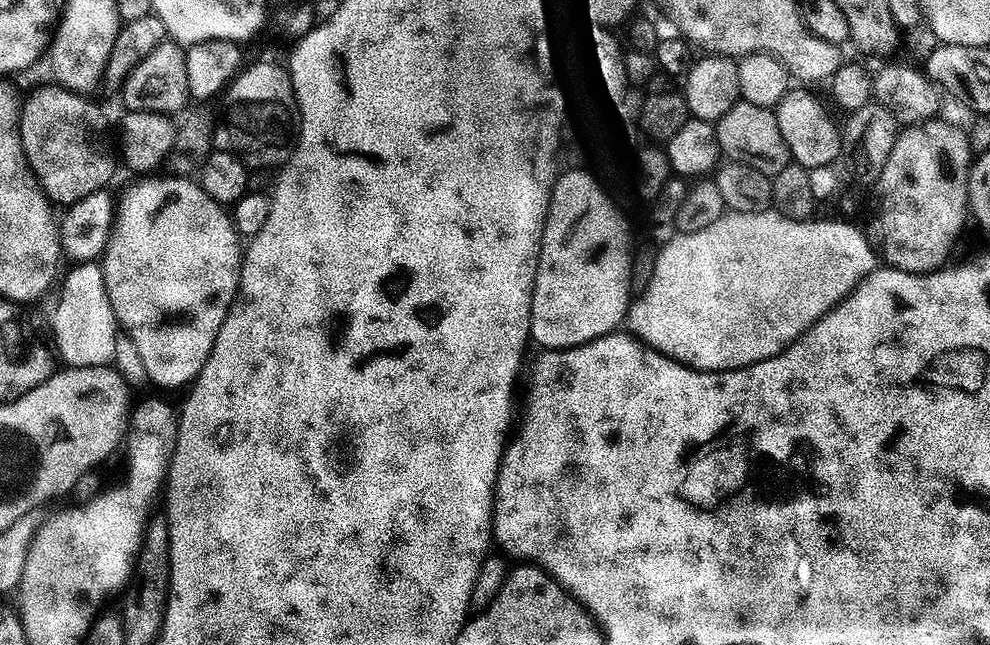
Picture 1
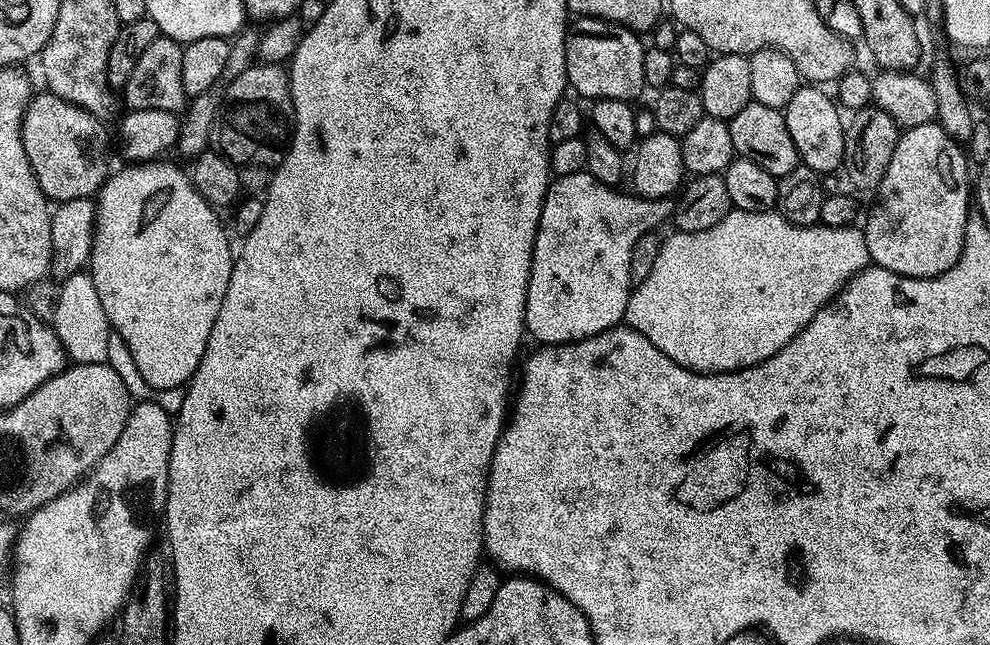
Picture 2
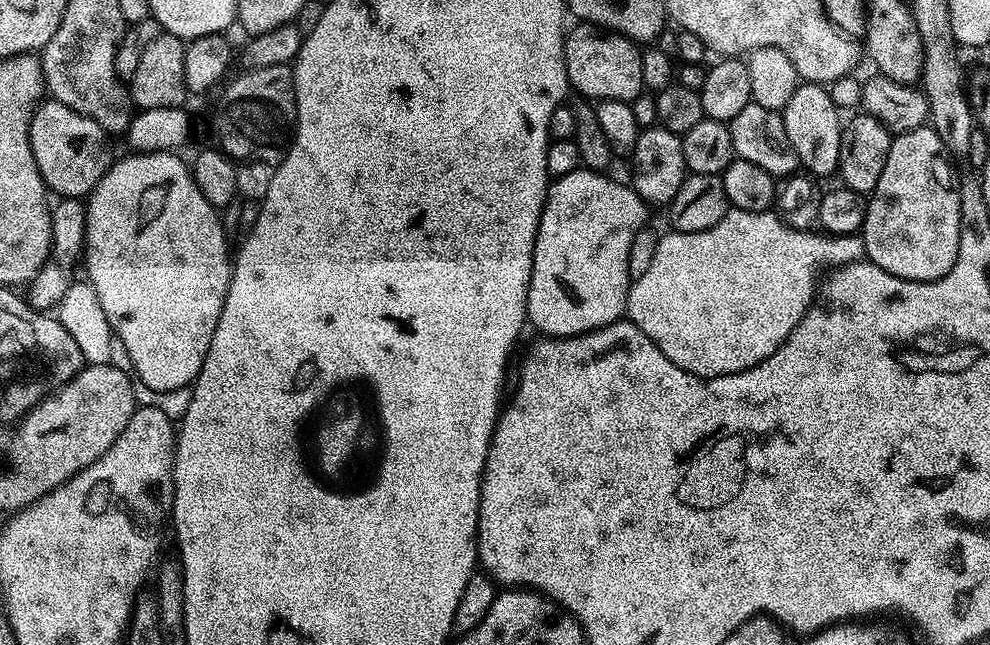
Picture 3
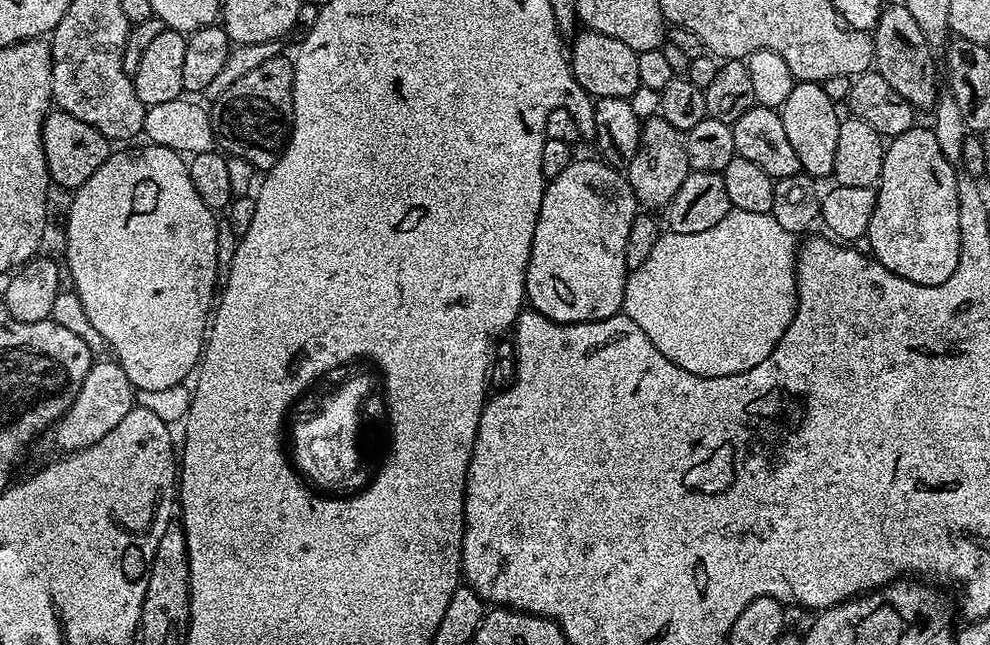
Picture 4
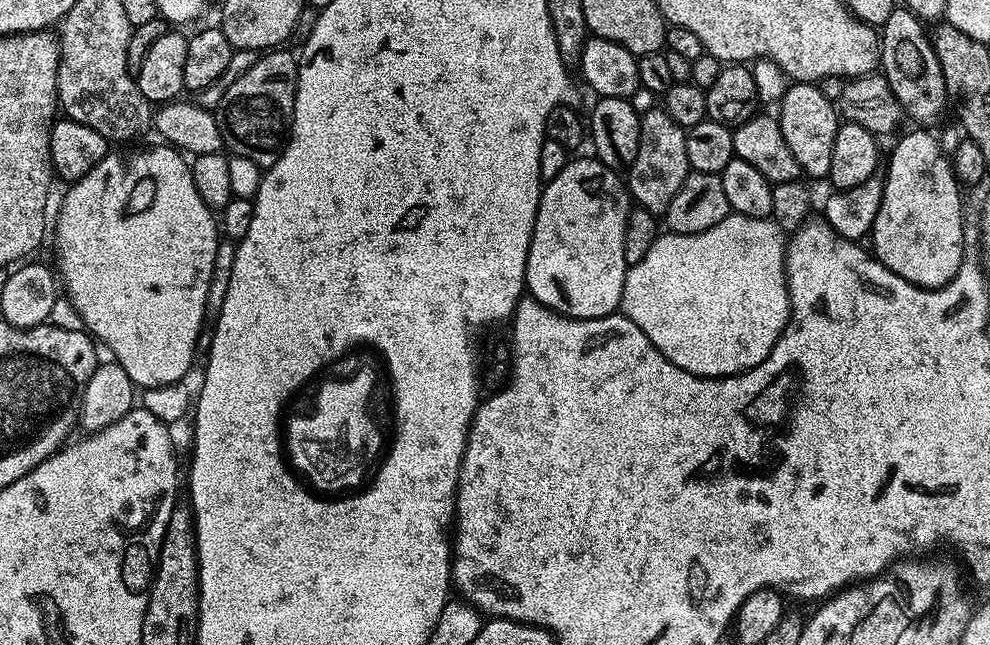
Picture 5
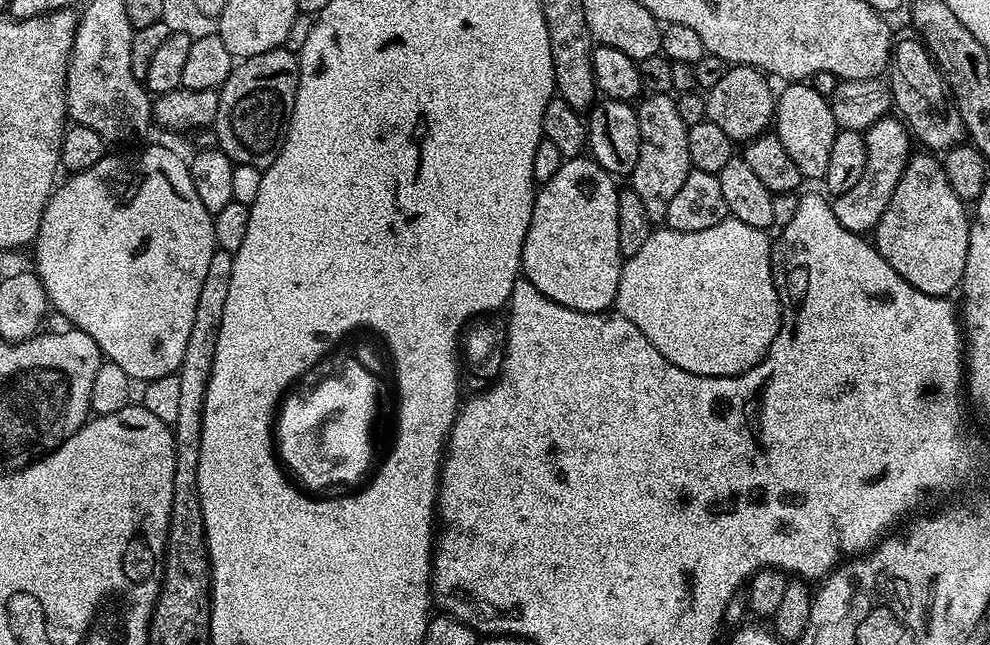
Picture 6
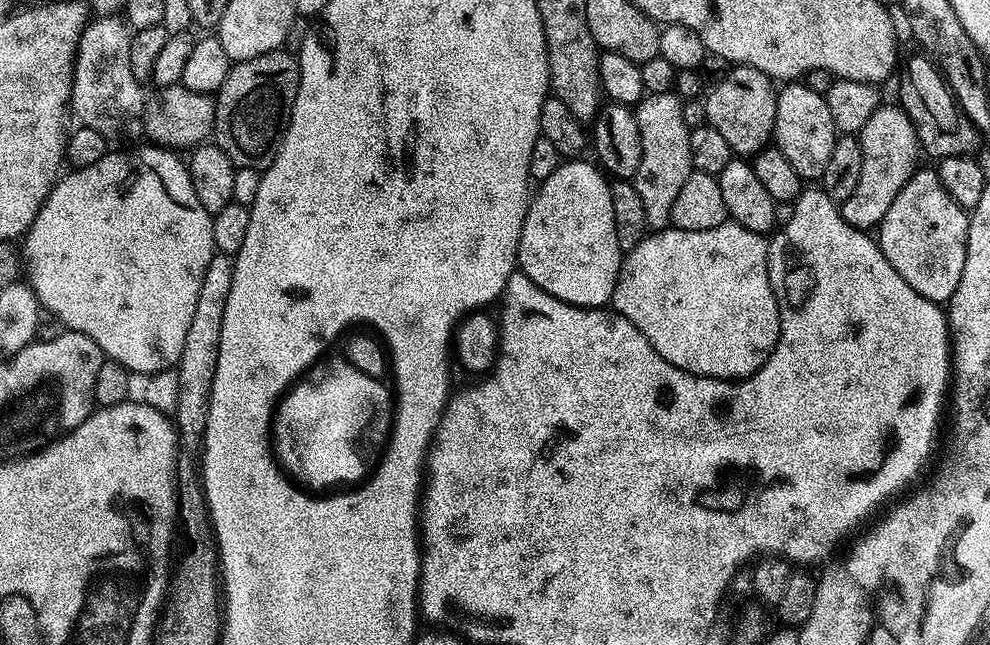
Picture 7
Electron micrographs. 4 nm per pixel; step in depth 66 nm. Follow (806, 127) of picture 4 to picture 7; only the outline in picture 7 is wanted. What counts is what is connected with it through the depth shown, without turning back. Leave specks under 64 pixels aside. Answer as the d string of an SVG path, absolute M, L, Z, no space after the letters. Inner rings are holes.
M802 82L785 83L777 91L774 146L786 154L786 162L794 166L801 181L816 182L823 178L837 139L834 118L830 118L830 106L826 106L822 94L814 94L814 90Z

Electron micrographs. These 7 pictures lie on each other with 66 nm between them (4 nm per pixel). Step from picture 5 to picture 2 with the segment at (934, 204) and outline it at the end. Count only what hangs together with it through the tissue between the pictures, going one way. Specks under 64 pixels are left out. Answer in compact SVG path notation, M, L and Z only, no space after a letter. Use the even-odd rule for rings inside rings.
M939 122L905 128L901 131L900 137L898 137L894 146L894 154L890 157L890 166L886 166L886 174L882 178L879 188L875 189L876 205L873 206L872 213L868 216L868 221L862 224L862 231L868 247L868 258L875 267L885 268L899 276L913 276L919 280L928 280L931 276L941 276L946 270L950 270L956 265L958 258L964 251L964 231L966 230L968 209L970 207L970 176L968 180L970 161L967 155L962 154L961 149L959 152L956 148L959 148L957 141L948 137L946 130Z

